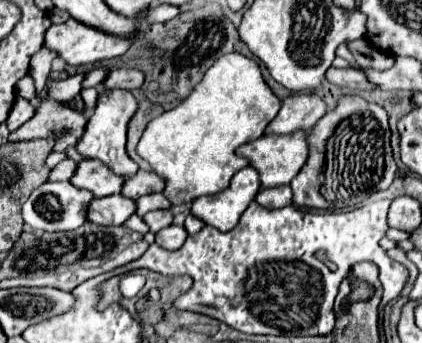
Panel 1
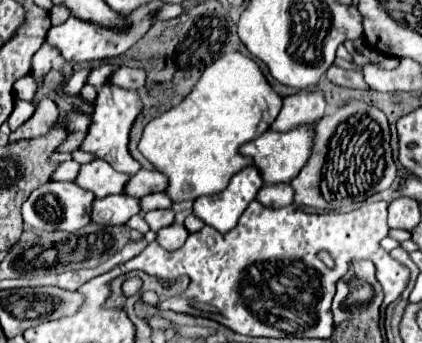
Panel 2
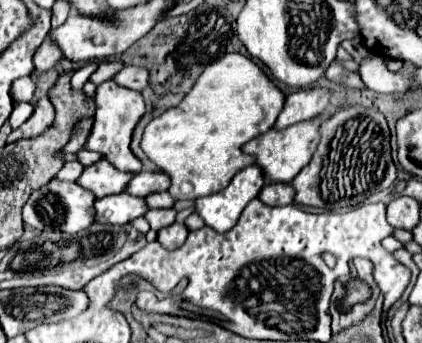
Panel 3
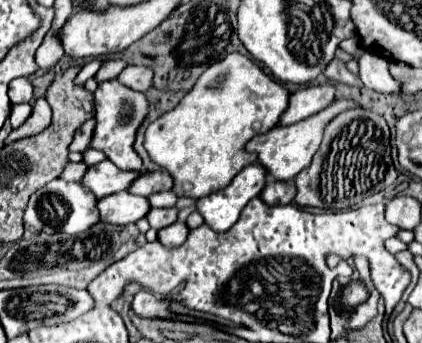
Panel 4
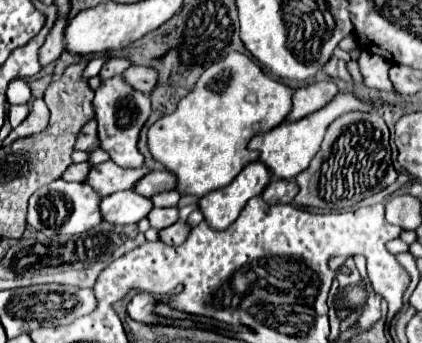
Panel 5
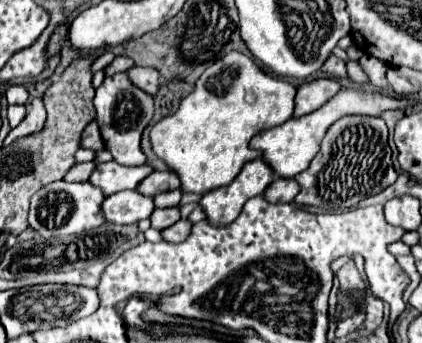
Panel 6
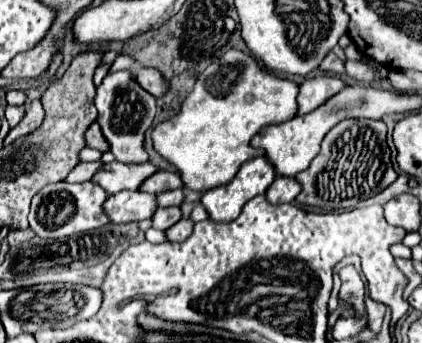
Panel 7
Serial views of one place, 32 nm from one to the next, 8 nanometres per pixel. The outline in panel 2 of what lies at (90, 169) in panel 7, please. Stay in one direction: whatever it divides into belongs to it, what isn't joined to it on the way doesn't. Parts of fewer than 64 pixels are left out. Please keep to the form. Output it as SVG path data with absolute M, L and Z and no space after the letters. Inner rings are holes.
M74 160L62 162L60 168L54 172L52 180L70 180L72 182L78 176L78 172L80 172L80 164L78 162L74 162Z

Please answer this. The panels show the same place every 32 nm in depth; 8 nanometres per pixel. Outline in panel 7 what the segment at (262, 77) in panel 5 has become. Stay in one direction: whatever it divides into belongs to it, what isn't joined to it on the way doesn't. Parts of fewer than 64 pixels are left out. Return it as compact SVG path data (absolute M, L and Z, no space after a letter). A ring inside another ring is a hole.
M232 48L198 76L182 110L152 130L154 148L178 168L186 188L206 192L228 184L246 160L264 156L262 148L250 146L252 136L268 124L296 116L296 96L296 82L262 70L254 56Z

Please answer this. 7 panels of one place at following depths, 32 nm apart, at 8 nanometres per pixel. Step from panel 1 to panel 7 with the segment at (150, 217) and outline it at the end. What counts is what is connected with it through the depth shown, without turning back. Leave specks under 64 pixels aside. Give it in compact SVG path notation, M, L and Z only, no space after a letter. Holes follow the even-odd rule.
M158 208L152 220L154 220L156 230L166 230L166 228L174 226L180 218L182 218L180 208Z

